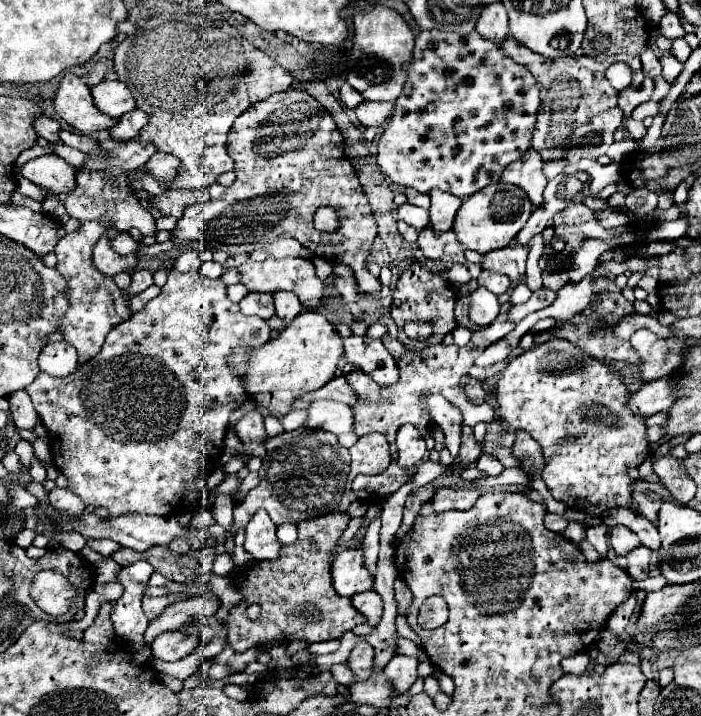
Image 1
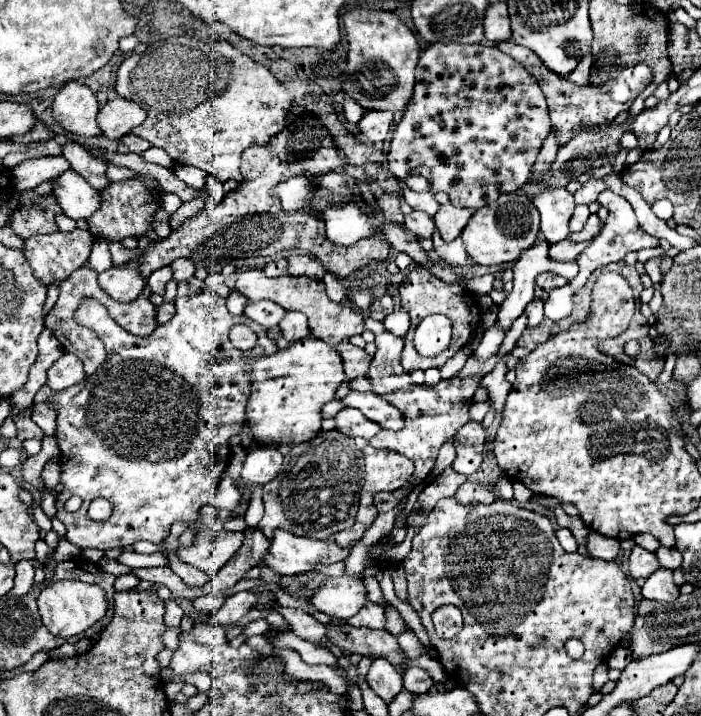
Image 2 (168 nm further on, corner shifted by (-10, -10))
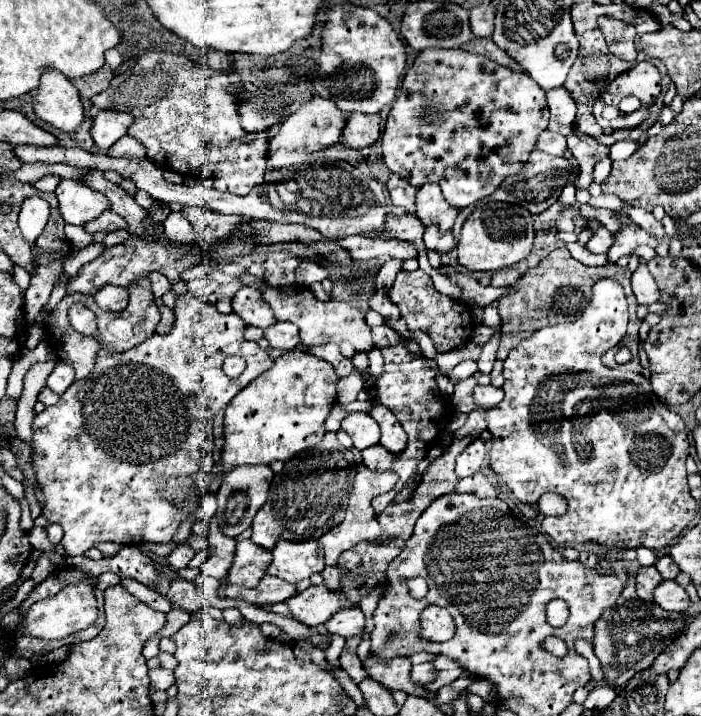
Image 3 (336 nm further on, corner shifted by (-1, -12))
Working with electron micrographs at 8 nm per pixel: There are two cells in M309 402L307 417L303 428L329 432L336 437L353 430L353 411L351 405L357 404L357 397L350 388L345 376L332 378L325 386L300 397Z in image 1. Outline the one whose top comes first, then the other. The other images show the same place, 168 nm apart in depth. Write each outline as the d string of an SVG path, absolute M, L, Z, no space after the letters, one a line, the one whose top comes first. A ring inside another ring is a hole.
M341 374L336 375L331 382L327 382L325 386L318 388L318 390L301 395L300 399L307 403L326 399L343 402L348 406L357 404L354 391L350 388L345 376Z
M335 400L311 402L306 409L307 417L303 428L329 432L336 437L353 430L352 407Z

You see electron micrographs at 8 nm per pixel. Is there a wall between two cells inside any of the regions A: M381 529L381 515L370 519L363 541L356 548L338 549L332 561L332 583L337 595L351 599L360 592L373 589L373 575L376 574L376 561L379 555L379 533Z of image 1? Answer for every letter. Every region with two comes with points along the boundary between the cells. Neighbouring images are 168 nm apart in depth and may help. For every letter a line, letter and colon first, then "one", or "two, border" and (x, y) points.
A: two, border (360, 543), (363, 550), (363, 564), (372, 575)

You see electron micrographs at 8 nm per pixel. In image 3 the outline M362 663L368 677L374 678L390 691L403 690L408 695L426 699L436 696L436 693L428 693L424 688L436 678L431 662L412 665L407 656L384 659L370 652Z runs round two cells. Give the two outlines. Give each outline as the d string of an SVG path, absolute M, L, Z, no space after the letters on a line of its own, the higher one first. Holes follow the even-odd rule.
M370 652L362 663L368 677L374 678L377 683L383 684L390 691L403 690L408 695L416 695L426 699L436 696L436 693L428 693L424 686L417 686L410 679L412 669L410 657L396 656L384 659L380 655L374 655L373 652Z
M431 662L412 665L410 679L417 686L426 686L435 680L434 666Z

